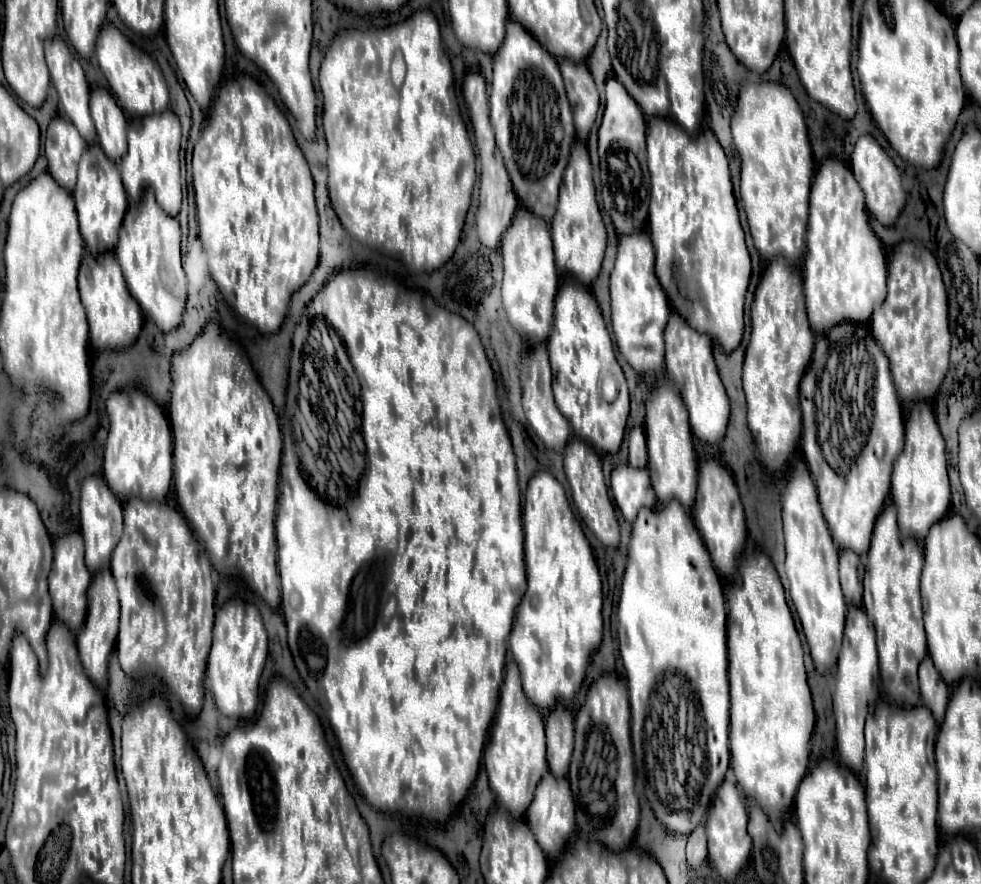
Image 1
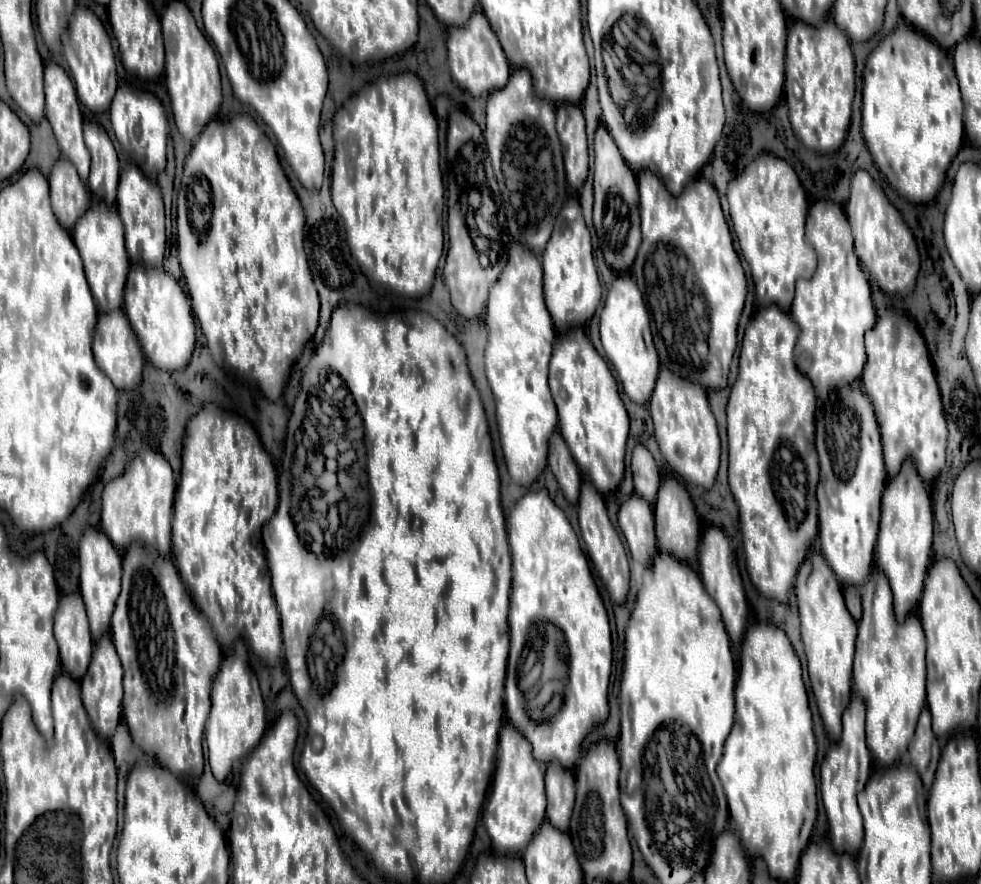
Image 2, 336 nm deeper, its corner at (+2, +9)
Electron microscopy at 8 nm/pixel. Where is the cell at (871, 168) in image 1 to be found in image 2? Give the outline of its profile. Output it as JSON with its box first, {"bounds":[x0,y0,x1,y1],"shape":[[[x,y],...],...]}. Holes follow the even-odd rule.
{"bounds":[845,169,919,295],"shape":[[[859,169],[851,179],[851,197],[845,205],[853,237],[855,251],[861,261],[861,267],[877,281],[877,285],[891,295],[909,295],[915,287],[919,271],[919,251],[911,229],[897,211],[897,207],[887,199],[885,191],[873,181],[873,177]]]}

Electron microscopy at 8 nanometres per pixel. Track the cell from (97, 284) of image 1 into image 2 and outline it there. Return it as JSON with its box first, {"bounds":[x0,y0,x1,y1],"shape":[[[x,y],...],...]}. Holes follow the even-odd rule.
{"bounds":[93,309,145,389],"shape":[[[121,309],[113,313],[99,313],[95,331],[93,331],[93,353],[97,359],[97,365],[109,375],[113,385],[117,389],[133,389],[141,383],[141,369],[145,363],[145,357],[141,353],[141,347],[137,343],[137,337],[133,335],[133,329]]]}

